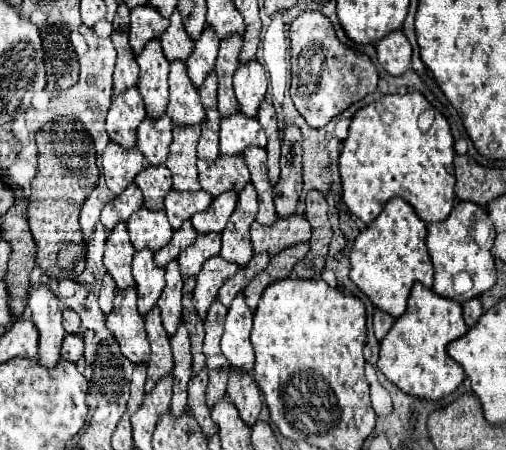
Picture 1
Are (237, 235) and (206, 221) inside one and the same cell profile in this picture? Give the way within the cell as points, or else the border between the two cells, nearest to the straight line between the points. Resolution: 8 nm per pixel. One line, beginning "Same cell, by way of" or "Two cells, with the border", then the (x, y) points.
Two cells, with the border (222, 234), (225, 231), (226, 225), (229, 223), (229, 218), (231, 217), (231, 214), (233, 214), (234, 209), (236, 208), (238, 193)

